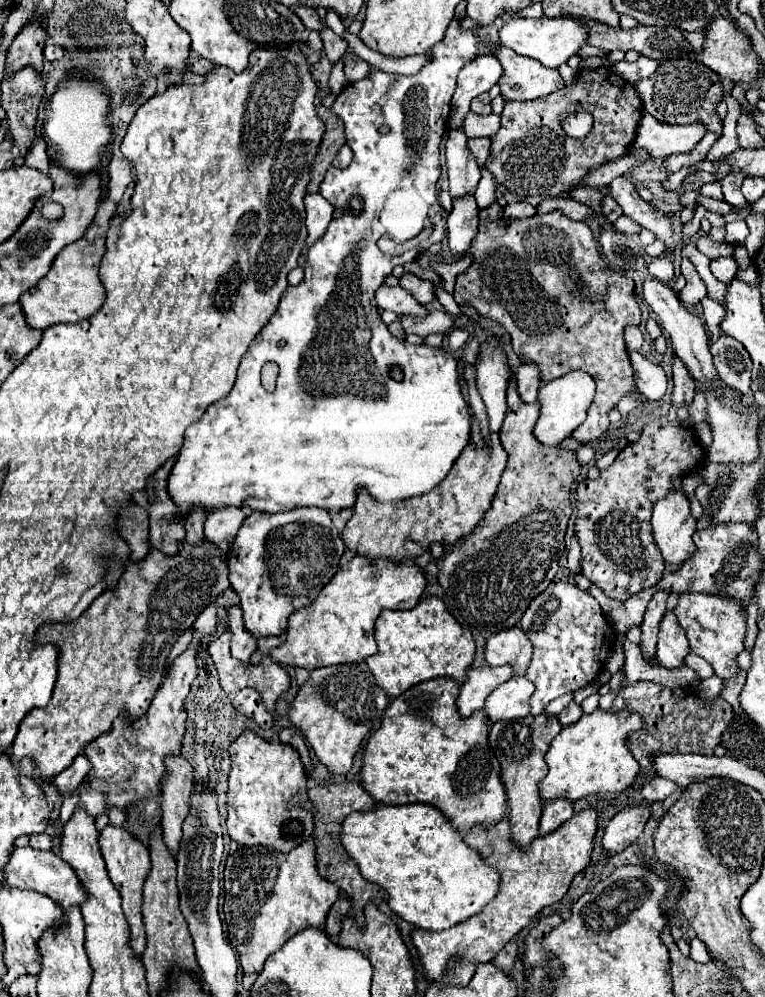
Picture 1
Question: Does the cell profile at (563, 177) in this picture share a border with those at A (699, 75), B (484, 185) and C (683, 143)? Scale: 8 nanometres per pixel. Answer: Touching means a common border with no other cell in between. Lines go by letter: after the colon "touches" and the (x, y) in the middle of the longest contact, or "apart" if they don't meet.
A: touches (639, 97)
B: touches (494, 176)
C: touches (637, 128)

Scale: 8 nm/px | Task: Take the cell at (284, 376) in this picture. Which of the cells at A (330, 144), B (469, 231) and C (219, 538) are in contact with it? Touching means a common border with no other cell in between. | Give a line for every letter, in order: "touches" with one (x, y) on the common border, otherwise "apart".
A: touches (342, 122)
B: touches (445, 229)
C: touches (224, 506)

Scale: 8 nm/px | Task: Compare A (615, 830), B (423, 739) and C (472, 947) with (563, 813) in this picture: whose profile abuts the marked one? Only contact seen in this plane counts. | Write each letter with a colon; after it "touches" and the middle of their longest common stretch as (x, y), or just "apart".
A: apart
B: apart
C: touches (558, 827)

